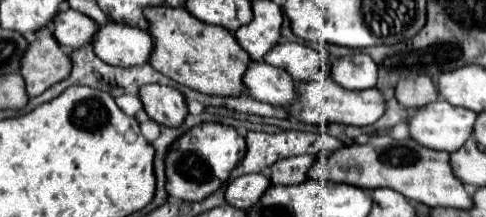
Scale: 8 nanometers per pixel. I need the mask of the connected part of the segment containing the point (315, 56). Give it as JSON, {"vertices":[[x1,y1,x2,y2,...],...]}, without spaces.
{"vertices":[[281,40,279,44,269,50,263,58,265,62,283,68,287,74,291,74,295,80,311,80,311,76,325,68,325,58,321,52,313,50,311,46,303,46,297,42]]}

